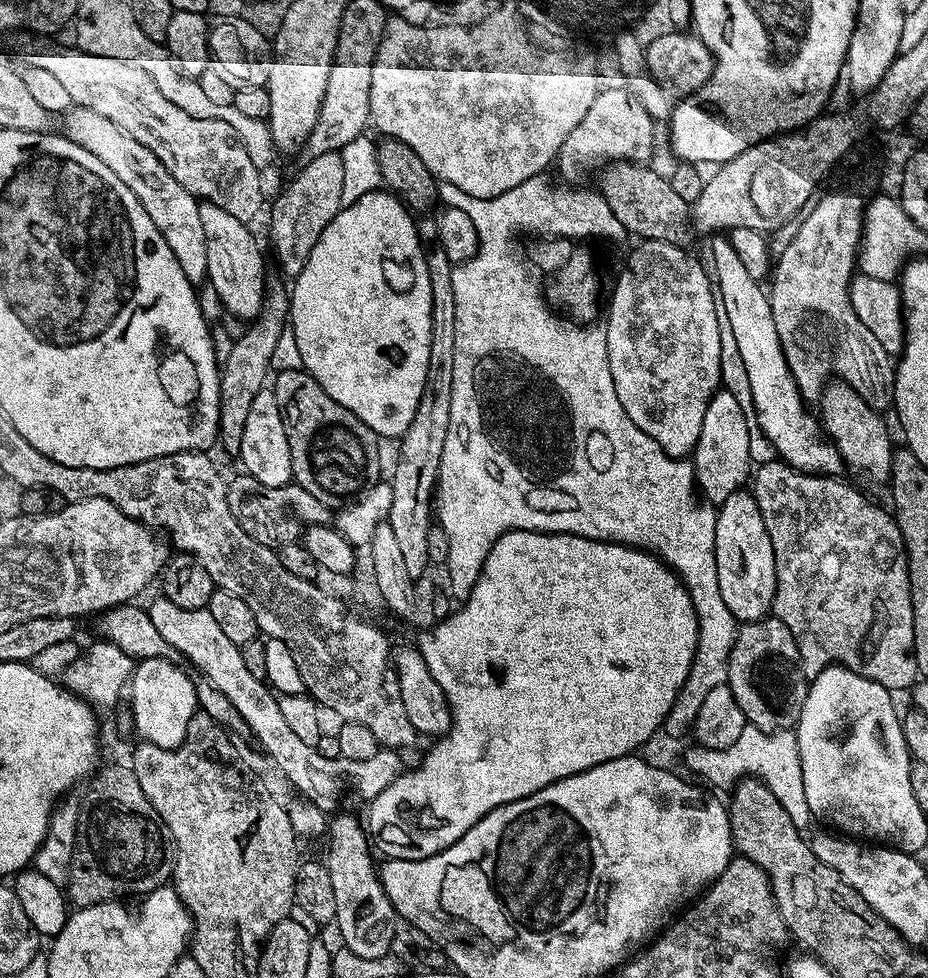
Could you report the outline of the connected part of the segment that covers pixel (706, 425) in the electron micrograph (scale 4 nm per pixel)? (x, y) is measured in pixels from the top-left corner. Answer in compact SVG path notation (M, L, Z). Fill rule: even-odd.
M721 387L710 398L706 418L702 418L702 434L694 449L696 486L703 499L713 506L719 506L730 494L741 491L749 483L754 472L750 458L750 434L746 431L746 418L742 415L734 394Z

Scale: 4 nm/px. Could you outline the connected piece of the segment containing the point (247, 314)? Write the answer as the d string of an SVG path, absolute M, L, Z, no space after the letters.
M201 203L202 230L206 234L206 262L208 263L207 283L212 283L214 291L220 295L224 308L241 316L245 322L251 321L260 313L263 306L266 273L264 274L264 256L252 237L245 221L226 214L222 206Z

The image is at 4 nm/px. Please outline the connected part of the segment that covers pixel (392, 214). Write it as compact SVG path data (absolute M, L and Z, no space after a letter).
M387 190L366 194L358 198L358 202L341 207L340 212L330 222L330 226L322 230L322 238L318 238L314 250L310 250L310 258L306 266L294 278L293 284L296 285L292 284L290 288L290 336L292 334L296 339L296 352L301 360L299 363L304 371L310 373L320 383L322 390L326 390L326 394L330 394L330 398L338 402L338 406L346 406L350 414L366 422L366 426L370 426L370 430L374 430L381 438L387 436L399 438L404 435L410 422L414 422L414 414L418 410L418 402L426 386L426 370L430 370L430 330L432 329L430 278L433 273L428 269L428 260L424 257L423 246L420 245L420 232L412 219L414 219L413 213L409 211L404 201Z

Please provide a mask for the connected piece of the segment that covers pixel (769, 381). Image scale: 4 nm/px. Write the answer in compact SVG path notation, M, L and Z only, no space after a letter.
M716 234L711 240L712 260L716 263L714 288L719 303L726 306L726 318L730 318L730 330L734 330L738 354L742 354L742 366L746 366L746 378L750 382L758 426L776 448L777 457L791 468L817 474L839 473L839 468L842 468L840 452L830 442L826 442L819 419L813 413L812 416L808 413L809 405L790 374L790 366L786 366L782 342L778 338L778 330L774 330L769 293L760 289L761 281L750 278L746 265L738 259L738 254L734 254L734 246L730 246L727 238Z

